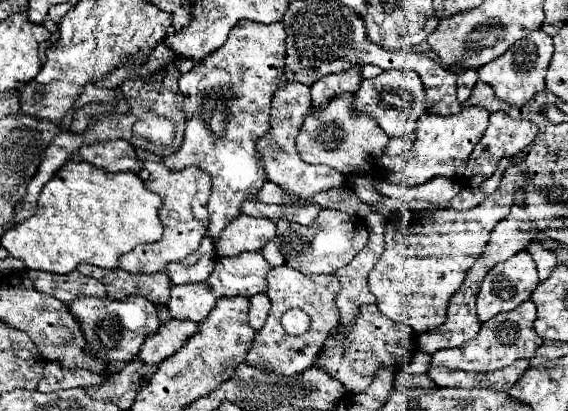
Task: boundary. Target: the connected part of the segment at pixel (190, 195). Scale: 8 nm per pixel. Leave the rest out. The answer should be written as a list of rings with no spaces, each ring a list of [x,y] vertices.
[[[136,148],[136,156],[144,162],[144,168],[150,172],[150,178],[144,182],[148,190],[156,192],[162,198],[162,208],[160,208],[160,220],[164,226],[164,234],[160,242],[136,246],[136,250],[130,250],[120,258],[120,268],[126,272],[138,272],[138,274],[154,274],[162,272],[168,262],[178,262],[184,260],[188,254],[192,254],[198,246],[200,240],[204,238],[210,216],[208,216],[208,198],[212,190],[210,174],[204,174],[204,170],[168,170],[164,166],[164,160],[148,150]]]

